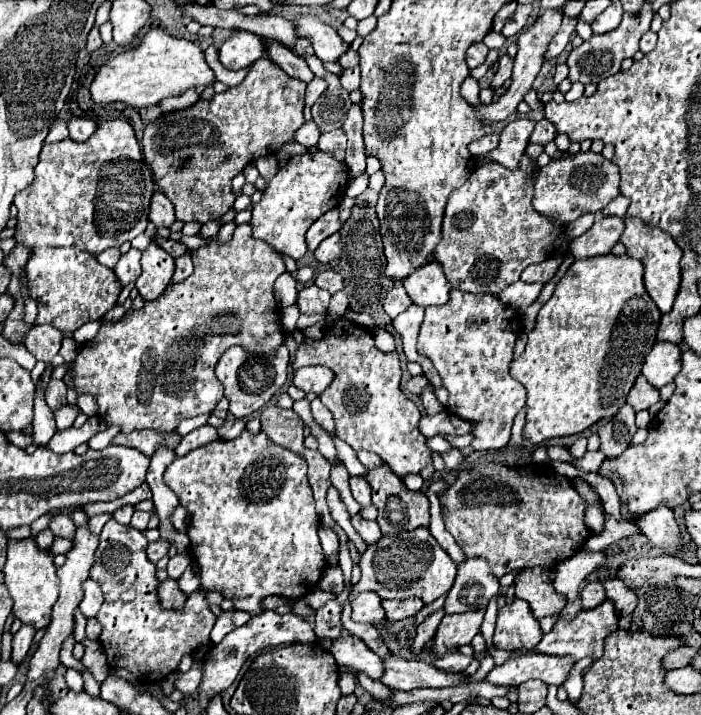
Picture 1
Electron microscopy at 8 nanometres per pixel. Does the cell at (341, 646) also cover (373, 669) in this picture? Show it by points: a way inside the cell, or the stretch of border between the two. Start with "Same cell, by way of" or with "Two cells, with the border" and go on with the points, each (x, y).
Same cell, by way of (357, 660)

